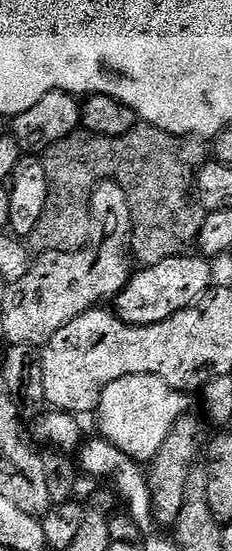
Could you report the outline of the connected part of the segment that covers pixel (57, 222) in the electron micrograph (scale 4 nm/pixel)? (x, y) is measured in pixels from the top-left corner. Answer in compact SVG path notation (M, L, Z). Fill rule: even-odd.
M136 123L129 134L121 134L117 138L109 138L101 134L93 134L86 130L76 130L61 142L49 146L41 154L45 166L45 178L49 178L49 198L45 198L45 214L41 214L41 222L31 232L29 240L43 252L79 252L86 248L93 236L91 226L91 196L103 180L112 180L120 184L129 198L131 207L131 231L129 248L140 265L165 262L165 258L184 255L187 248L196 243L201 230L201 222L205 215L199 200L195 196L195 179L201 166L209 159L209 152L203 148L198 139L190 136L175 136L155 128L152 124Z

